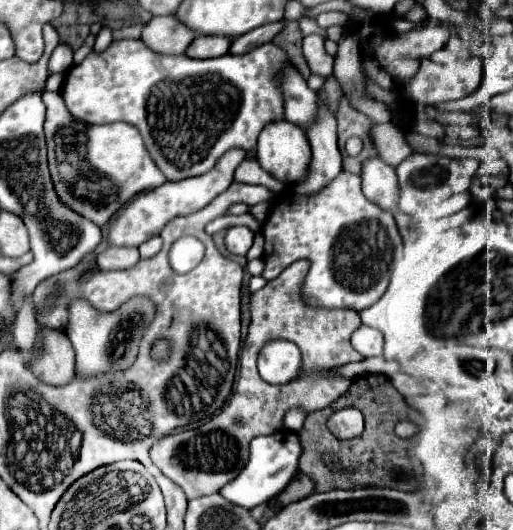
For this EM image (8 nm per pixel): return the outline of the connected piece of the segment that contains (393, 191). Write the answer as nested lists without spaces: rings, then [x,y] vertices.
[[[371,157],[363,163],[363,193],[365,197],[385,211],[395,211],[399,201],[399,187],[395,169],[383,163],[379,157]]]

